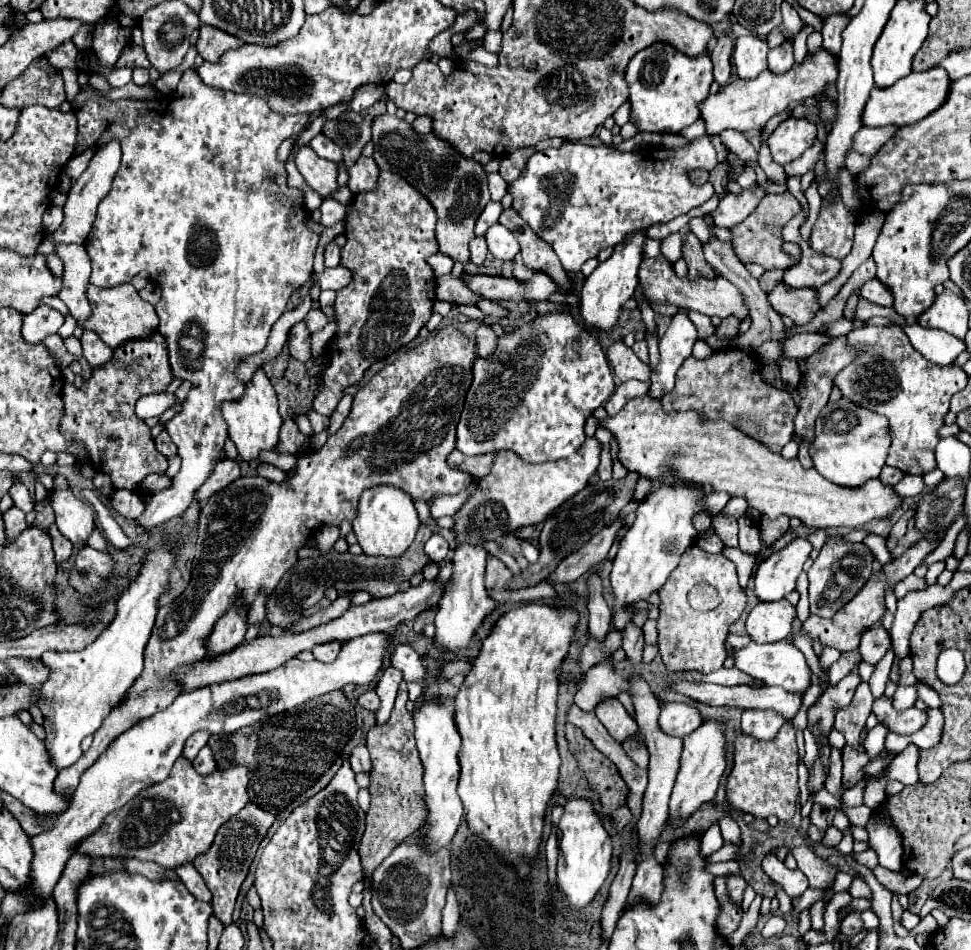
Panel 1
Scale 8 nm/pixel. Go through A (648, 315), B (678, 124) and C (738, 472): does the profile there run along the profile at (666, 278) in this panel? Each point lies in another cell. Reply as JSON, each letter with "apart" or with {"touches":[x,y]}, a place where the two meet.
{"A":{"touches":[643,293]},"B":"apart","C":"apart"}

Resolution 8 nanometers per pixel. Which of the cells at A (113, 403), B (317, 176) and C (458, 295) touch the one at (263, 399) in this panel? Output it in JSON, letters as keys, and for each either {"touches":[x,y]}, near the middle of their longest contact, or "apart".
{"A":"apart","B":"apart","C":"apart"}

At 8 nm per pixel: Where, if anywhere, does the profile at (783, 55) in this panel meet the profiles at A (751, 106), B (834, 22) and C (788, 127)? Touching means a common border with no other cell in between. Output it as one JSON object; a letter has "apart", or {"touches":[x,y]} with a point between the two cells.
{"A":{"touches":[782,72]},"B":"apart","C":"apart"}

